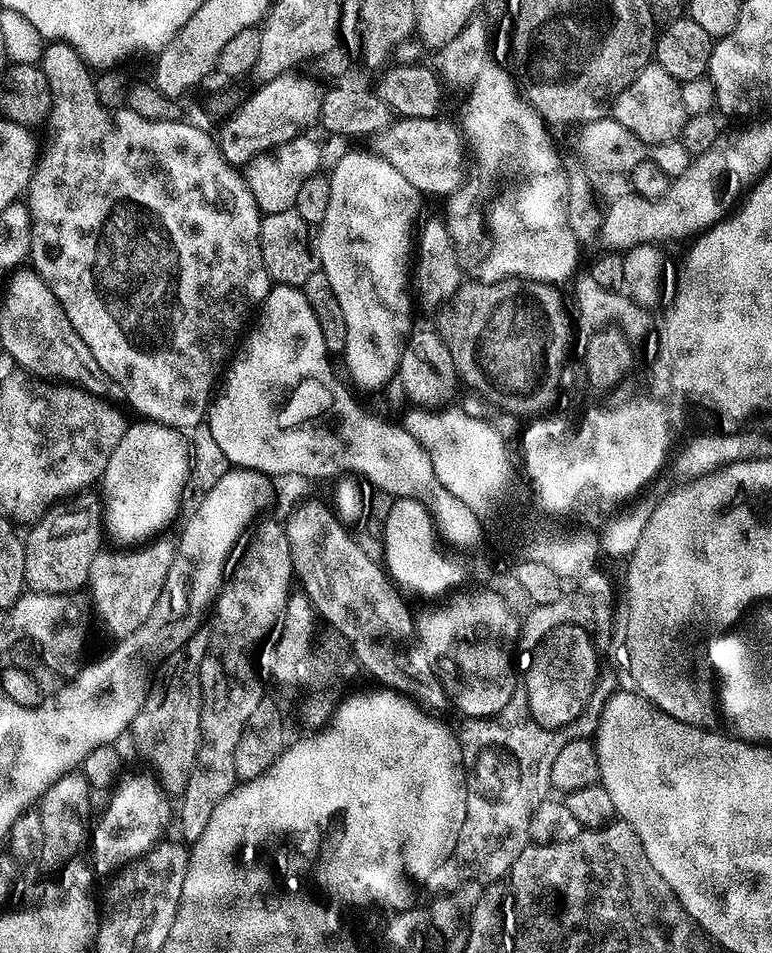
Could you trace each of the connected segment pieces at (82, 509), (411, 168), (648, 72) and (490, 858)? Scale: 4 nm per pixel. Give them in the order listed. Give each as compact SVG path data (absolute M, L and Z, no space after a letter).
M74 503L49 508L39 522L31 525L32 533L26 536L24 583L33 593L76 594L88 583L90 562L102 550L102 508L99 503Z
M426 116L393 119L387 128L371 137L370 151L372 155L390 162L390 166L394 166L394 170L398 170L398 174L402 174L402 178L406 178L406 182L410 182L410 186L417 188L420 193L428 195L429 192L432 196L446 198L462 183L464 156L462 136L457 125L439 120Z
M650 62L632 79L630 86L626 86L626 90L622 90L611 101L611 119L622 122L630 134L638 134L638 138L645 141L649 138L679 137L684 121L689 117L686 106L682 106L680 86L681 81L666 74L660 64Z
M513 698L509 703L503 707L503 710L498 713L495 717L481 717L473 718L469 717L465 719L464 724L461 728L458 728L458 742L462 745L476 745L482 750L480 754L480 760L478 760L478 768L476 768L476 776L474 776L474 782L472 782L472 796L470 796L470 806L468 806L468 826L464 826L464 832L462 832L462 850L466 852L466 862L470 862L470 872L474 874L474 882L484 876L484 884L486 884L486 876L488 876L488 884L492 883L492 876L498 877L501 881L504 877L509 875L511 868L518 860L518 855L522 854L522 850L529 847L531 840L529 838L529 826L530 818L532 817L533 811L537 809L537 806L541 802L549 797L551 791L550 778L550 766L554 764L554 759L558 755L558 751L565 745L565 742L570 738L569 733L565 729L559 730L546 730L531 718L529 708L522 698Z

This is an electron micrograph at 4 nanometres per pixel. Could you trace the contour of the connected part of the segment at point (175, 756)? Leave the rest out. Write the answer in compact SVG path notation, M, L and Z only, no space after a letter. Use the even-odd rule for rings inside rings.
M152 688L147 702L132 723L130 737L136 743L137 750L144 755L145 762L156 771L155 779L169 797L182 797L192 777L200 749L200 711L203 701L202 696L196 696L194 692L188 696L170 696L170 692L164 690L162 698L162 688L160 691Z

